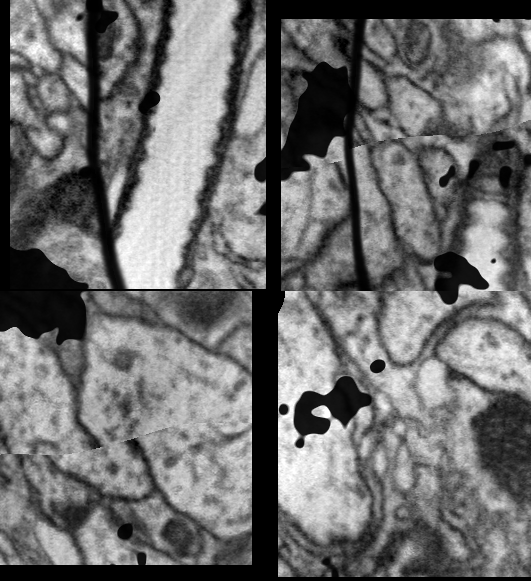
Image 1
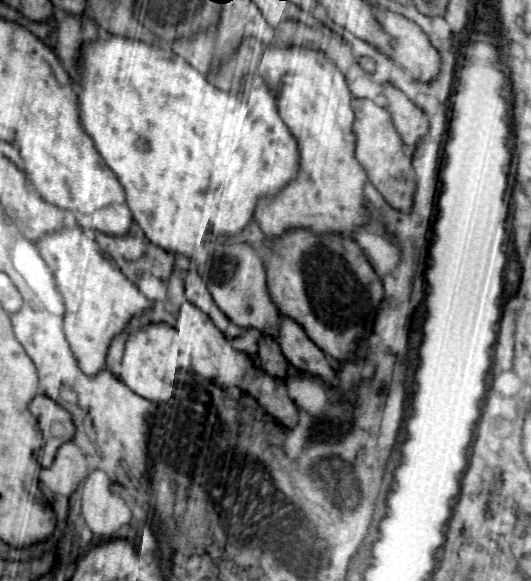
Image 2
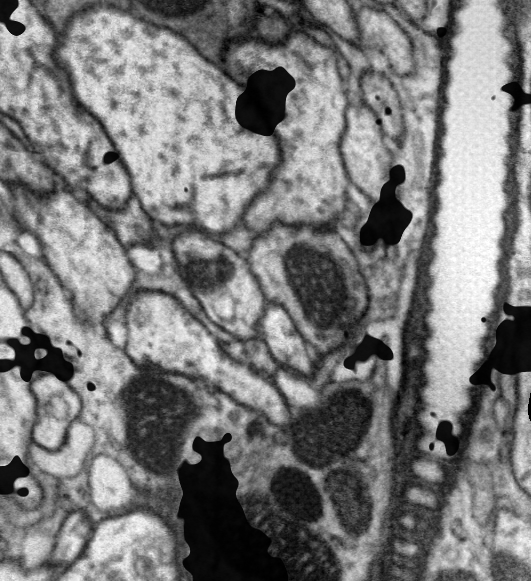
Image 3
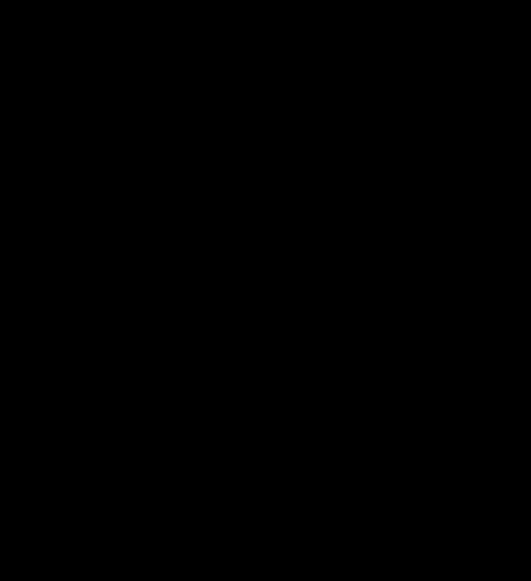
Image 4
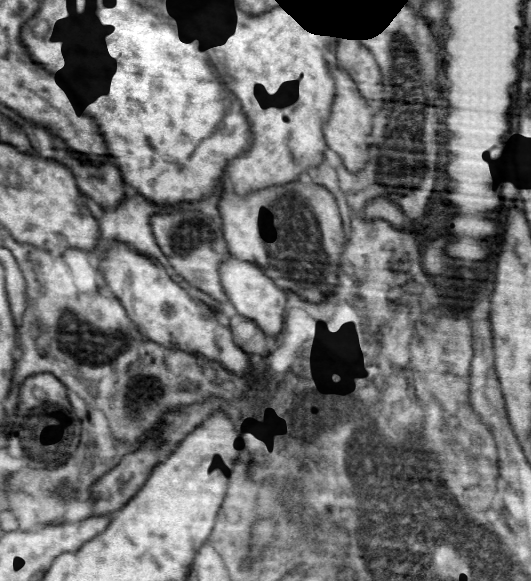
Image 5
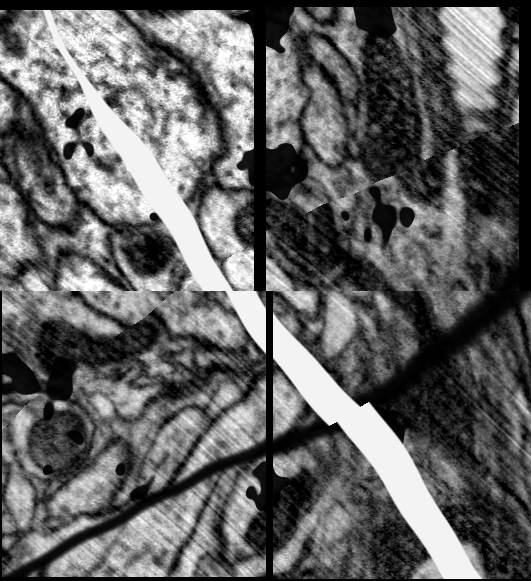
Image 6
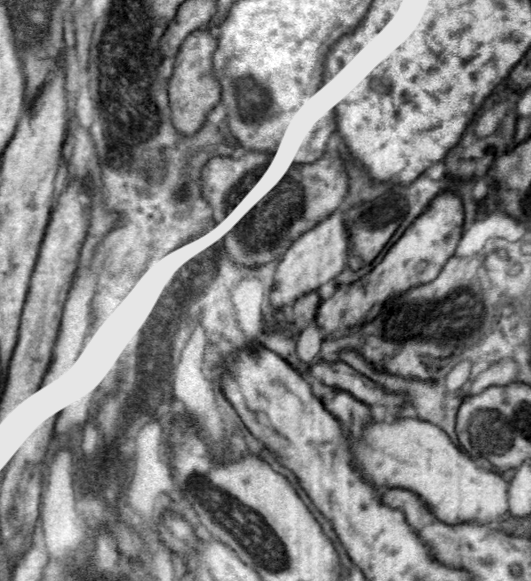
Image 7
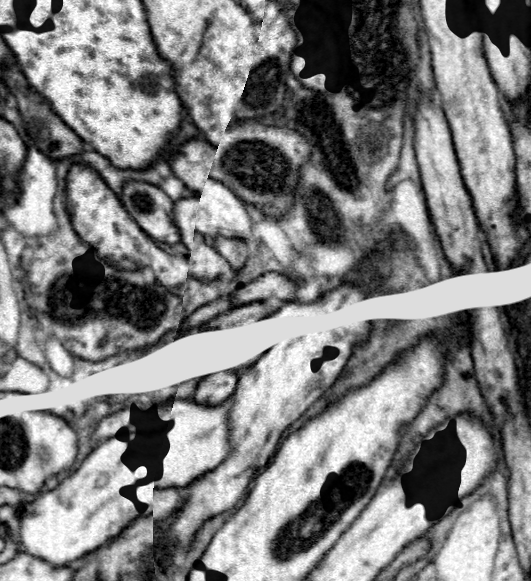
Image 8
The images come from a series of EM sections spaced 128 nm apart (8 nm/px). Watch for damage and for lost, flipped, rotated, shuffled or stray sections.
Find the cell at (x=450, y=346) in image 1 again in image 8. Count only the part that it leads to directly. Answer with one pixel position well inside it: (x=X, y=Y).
(x=95, y=212)

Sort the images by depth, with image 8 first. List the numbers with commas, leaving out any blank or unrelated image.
8, 7, 6, 5, 3, 2, 1

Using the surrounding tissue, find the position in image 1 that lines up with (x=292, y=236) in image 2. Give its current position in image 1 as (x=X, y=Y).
(x=333, y=267)

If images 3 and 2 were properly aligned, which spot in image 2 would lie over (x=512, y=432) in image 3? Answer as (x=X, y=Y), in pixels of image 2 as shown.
(x=516, y=416)

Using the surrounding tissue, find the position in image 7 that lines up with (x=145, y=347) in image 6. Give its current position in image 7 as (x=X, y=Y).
(x=403, y=347)

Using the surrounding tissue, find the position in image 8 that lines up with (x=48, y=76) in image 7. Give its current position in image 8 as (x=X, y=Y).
(x=471, y=57)

